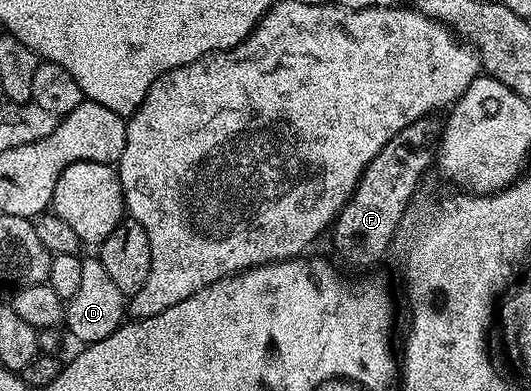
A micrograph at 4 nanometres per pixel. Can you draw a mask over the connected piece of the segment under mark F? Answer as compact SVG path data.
M430 115L419 119L411 123L411 127L403 127L403 131L399 131L399 135L395 135L395 139L391 139L391 143L387 143L387 147L383 147L375 159L371 159L349 202L343 206L331 226L333 249L338 257L336 260L342 266L345 264L349 269L361 269L364 265L375 264L384 253L386 256L390 252L397 228L414 200L413 192L429 165L431 169L434 164L442 128L440 116Z

